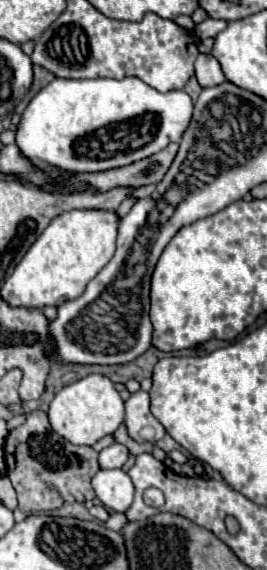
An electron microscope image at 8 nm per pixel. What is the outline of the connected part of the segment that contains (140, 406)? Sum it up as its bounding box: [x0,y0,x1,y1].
[126,391,166,443]

